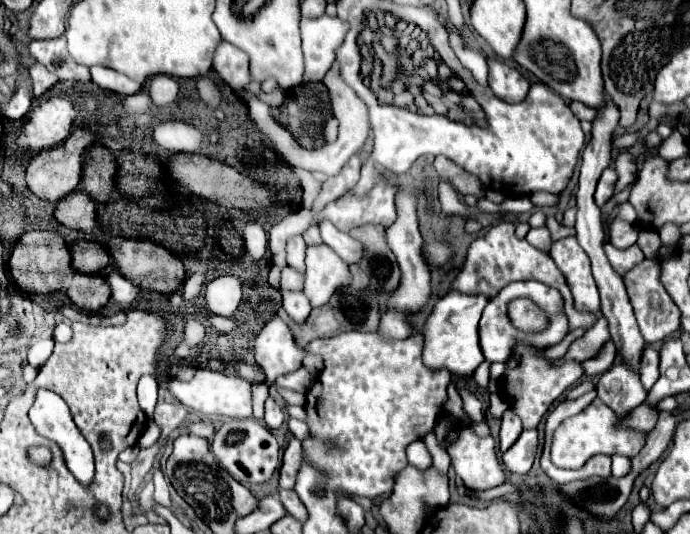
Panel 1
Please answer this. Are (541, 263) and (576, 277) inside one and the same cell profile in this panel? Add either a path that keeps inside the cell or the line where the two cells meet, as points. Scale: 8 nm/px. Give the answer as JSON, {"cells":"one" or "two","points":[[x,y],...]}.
{"cells":"two","points":[[550,254],[559,271],[565,276],[567,285],[575,300],[575,309],[580,312],[595,314]]}

